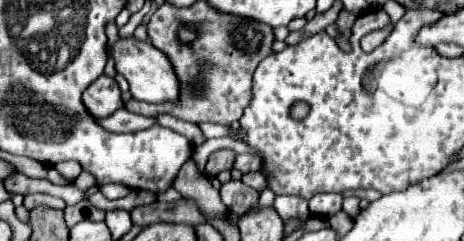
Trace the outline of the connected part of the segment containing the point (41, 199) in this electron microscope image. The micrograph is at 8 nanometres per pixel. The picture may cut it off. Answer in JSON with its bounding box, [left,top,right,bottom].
[24,193,66,210]

